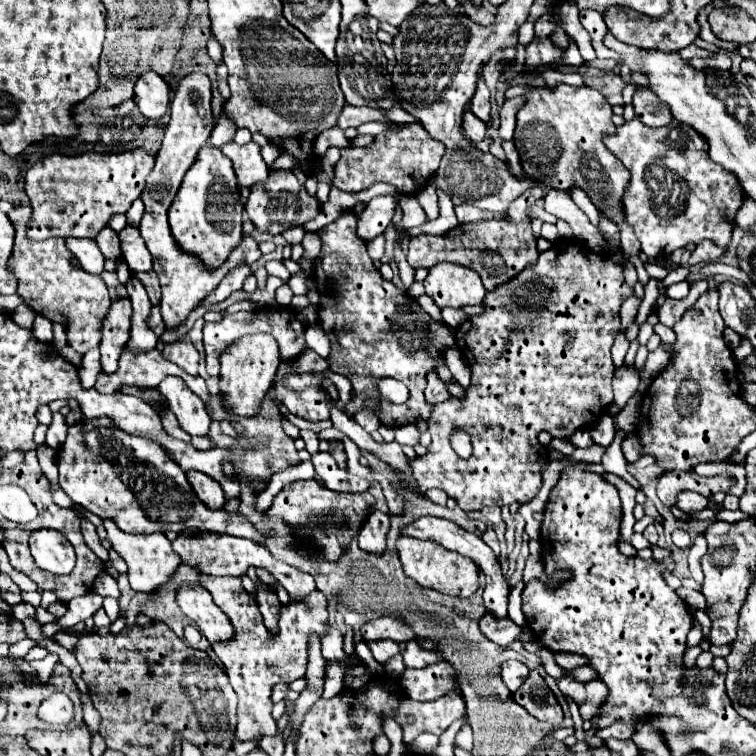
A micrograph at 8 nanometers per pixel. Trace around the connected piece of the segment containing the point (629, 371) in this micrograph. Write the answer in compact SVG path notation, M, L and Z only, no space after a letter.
M622 366L620 370L616 370L614 382L612 382L614 404L616 404L620 410L624 410L624 406L628 404L628 400L636 394L638 386L640 386L640 376L636 374L634 368Z

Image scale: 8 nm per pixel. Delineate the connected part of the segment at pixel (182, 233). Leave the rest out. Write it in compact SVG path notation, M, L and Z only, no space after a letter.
M216 146L200 148L198 158L184 176L168 212L176 242L180 242L180 246L184 246L190 254L204 260L208 270L216 268L242 240L242 210L244 206L240 204L238 182L230 158L226 158Z

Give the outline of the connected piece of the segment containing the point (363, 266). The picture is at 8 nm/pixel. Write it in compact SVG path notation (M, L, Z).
M344 210L332 224L316 232L322 240L322 252L314 260L312 280L320 292L318 322L330 338L332 352L328 356L330 370L350 378L356 396L344 406L348 416L360 412L360 400L380 400L376 380L382 376L404 382L410 390L410 398L402 406L380 400L378 416L384 426L414 424L418 418L428 420L432 406L424 400L426 372L434 368L434 360L448 346L456 346L454 330L448 326L434 326L428 314L416 300L410 300L406 292L384 280L372 258L368 256L366 242L356 234L356 214Z

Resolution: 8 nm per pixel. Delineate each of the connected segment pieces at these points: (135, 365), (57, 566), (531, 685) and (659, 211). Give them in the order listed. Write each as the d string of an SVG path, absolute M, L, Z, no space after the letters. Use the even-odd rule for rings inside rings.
M124 346L122 356L118 360L118 370L114 374L100 372L96 380L96 390L102 394L114 394L122 384L130 386L158 386L164 376L174 374L176 364L166 360L162 350L152 348L130 358L128 346Z
M40 529L30 536L30 550L38 568L56 576L70 574L74 568L72 544L54 529Z
M530 672L530 678L514 692L514 698L532 716L536 716L540 720L546 720L554 726L558 726L564 718L560 702L556 700L554 692L548 688L544 678L540 678L538 672Z
M634 118L618 126L614 134L604 136L604 144L630 170L630 184L624 188L622 196L622 214L626 224L638 236L642 252L650 260L666 260L674 250L684 248L686 244L700 244L702 240L710 240L724 250L730 246L734 218L742 206L744 190L740 190L740 182L736 182L734 174L726 172L720 164L708 158L708 142L702 134L692 130L692 126L684 126L676 120L662 128L650 128Z

